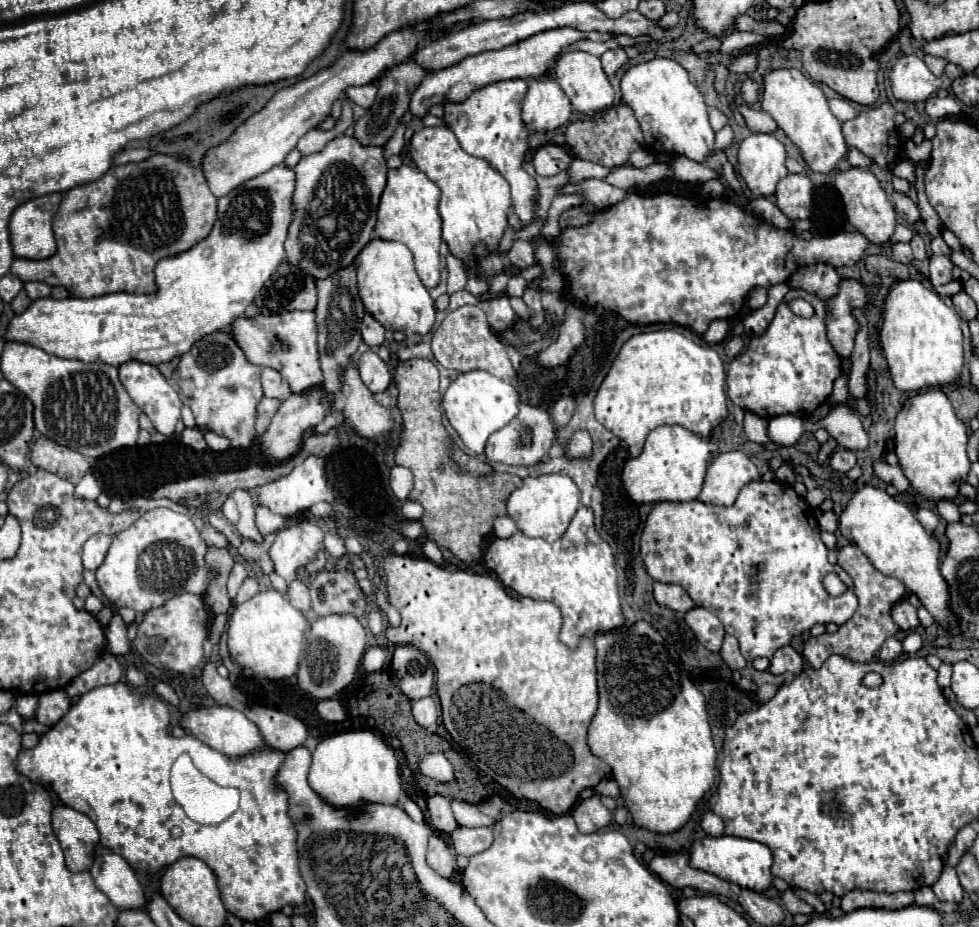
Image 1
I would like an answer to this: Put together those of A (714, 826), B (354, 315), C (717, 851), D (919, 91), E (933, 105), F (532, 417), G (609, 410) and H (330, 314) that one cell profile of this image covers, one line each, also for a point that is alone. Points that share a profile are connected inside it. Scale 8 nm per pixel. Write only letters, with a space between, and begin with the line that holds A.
A
B H
C
D
E
F
G

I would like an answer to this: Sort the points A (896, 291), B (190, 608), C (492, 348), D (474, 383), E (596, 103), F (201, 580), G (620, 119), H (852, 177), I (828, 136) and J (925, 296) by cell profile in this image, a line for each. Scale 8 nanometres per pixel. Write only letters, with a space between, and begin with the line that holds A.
A J
B
C
D
E
F
G
H
I

